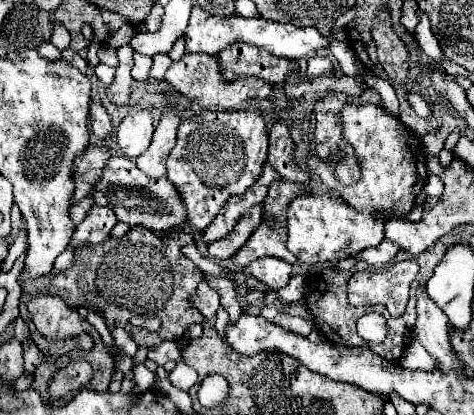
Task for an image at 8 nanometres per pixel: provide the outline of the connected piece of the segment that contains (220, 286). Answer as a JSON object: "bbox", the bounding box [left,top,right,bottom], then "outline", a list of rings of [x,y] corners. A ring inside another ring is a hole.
{"bbox":[204,275,242,323],"outline":[[[204,275],[204,281],[208,281],[210,287],[218,291],[218,295],[220,295],[220,305],[226,309],[226,313],[228,313],[228,317],[230,317],[228,321],[234,323],[234,321],[238,319],[238,315],[242,315],[242,307],[240,307],[238,299],[236,299],[236,289],[234,289],[234,285],[232,285],[228,279],[210,277],[210,275]]]}

